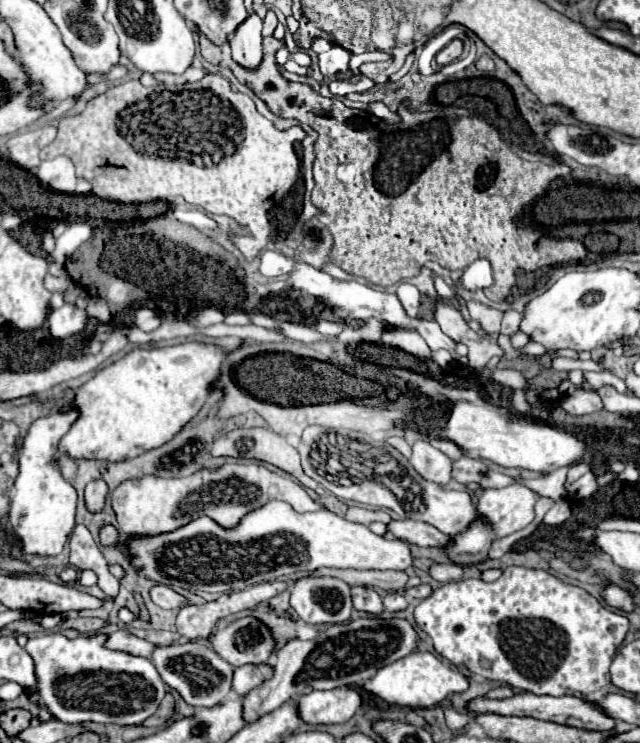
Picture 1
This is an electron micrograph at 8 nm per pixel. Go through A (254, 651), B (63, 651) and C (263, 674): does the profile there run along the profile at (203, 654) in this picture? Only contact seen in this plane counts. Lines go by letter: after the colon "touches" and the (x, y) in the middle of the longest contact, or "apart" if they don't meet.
A: touches (220, 655)
B: touches (157, 670)
C: touches (231, 680)

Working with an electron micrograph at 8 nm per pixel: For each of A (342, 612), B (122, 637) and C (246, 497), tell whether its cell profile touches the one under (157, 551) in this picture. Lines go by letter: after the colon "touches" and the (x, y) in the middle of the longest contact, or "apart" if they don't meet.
A: touches (303, 575)
B: apart
C: touches (235, 526)

